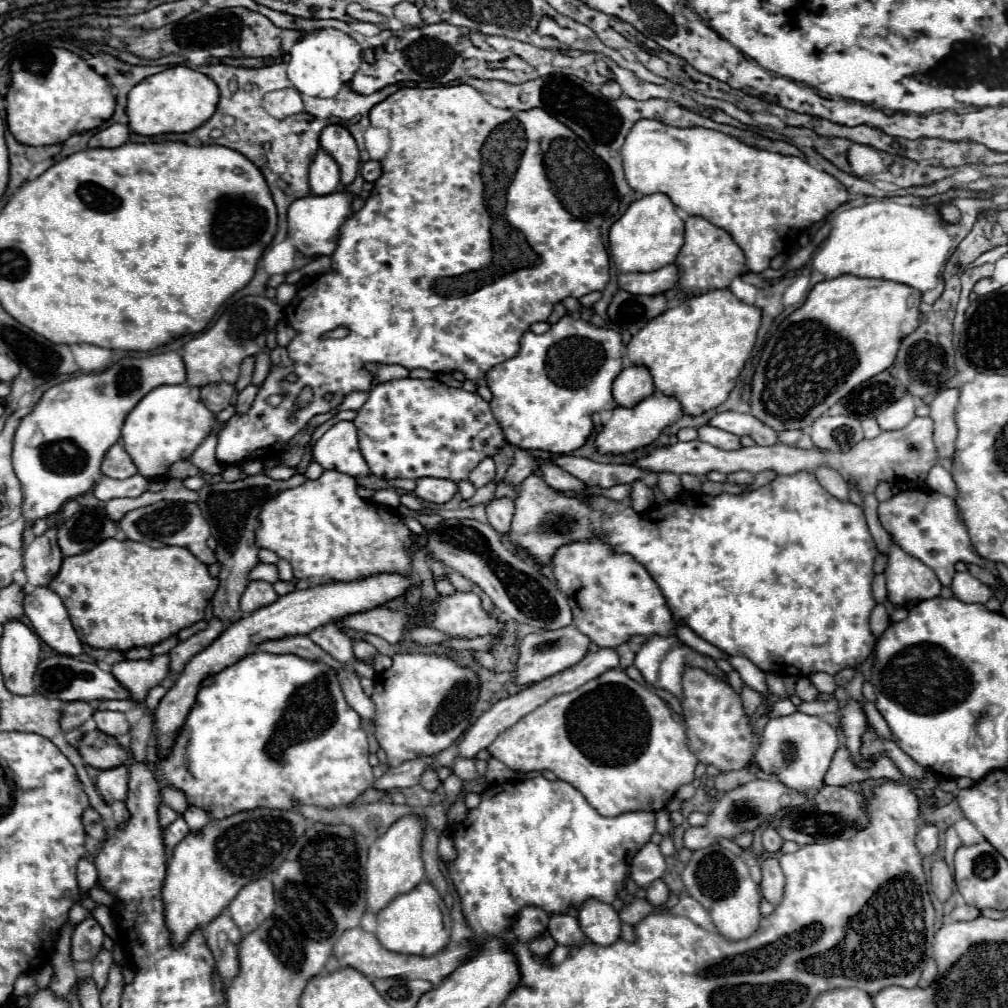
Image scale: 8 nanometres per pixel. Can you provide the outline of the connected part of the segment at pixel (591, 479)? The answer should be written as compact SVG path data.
M561 455L555 459L555 463L561 465L565 471L569 471L571 475L575 475L587 487L603 487L603 489L633 483L635 479L643 479L645 473L633 465L605 465L573 455Z

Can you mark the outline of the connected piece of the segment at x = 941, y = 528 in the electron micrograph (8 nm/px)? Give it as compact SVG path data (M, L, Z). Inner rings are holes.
M907 489L893 495L887 501L881 501L877 507L877 515L883 529L891 535L893 543L897 543L907 555L931 567L937 579L941 581L941 585L945 587L951 585L957 561L985 567L984 559L973 553L967 529L963 521L957 517L957 507L953 499L947 495L935 491L923 491L923 489Z

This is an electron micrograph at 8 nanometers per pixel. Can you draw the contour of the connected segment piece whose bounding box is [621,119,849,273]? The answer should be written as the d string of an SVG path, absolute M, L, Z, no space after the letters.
M639 119L621 149L627 183L641 195L665 193L671 201L689 215L701 215L713 225L731 233L735 243L747 257L749 271L761 273L769 267L771 257L785 251L785 245L799 231L823 221L831 211L849 201L847 189L829 173L819 171L799 157L787 157L757 147L749 147L737 137L713 131L707 127L671 127L657 119Z

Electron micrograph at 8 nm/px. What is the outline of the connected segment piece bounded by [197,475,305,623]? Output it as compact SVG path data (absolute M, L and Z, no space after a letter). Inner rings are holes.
M253 475L253 477L239 479L235 483L219 481L215 485L205 485L203 489L199 489L197 503L201 505L205 517L209 519L213 535L219 535L219 545L215 549L215 555L221 565L221 571L219 571L219 587L213 595L213 613L215 617L223 619L225 623L233 623L241 619L239 599L249 583L249 571L259 563L257 559L259 547L255 545L255 531L259 527L257 519L261 513L261 505L257 503L265 503L271 497L275 497L277 493L281 493L283 489L297 487L303 481L305 481L305 475L295 475L287 481L277 481L267 475ZM223 535L229 535L229 537L223 537Z

